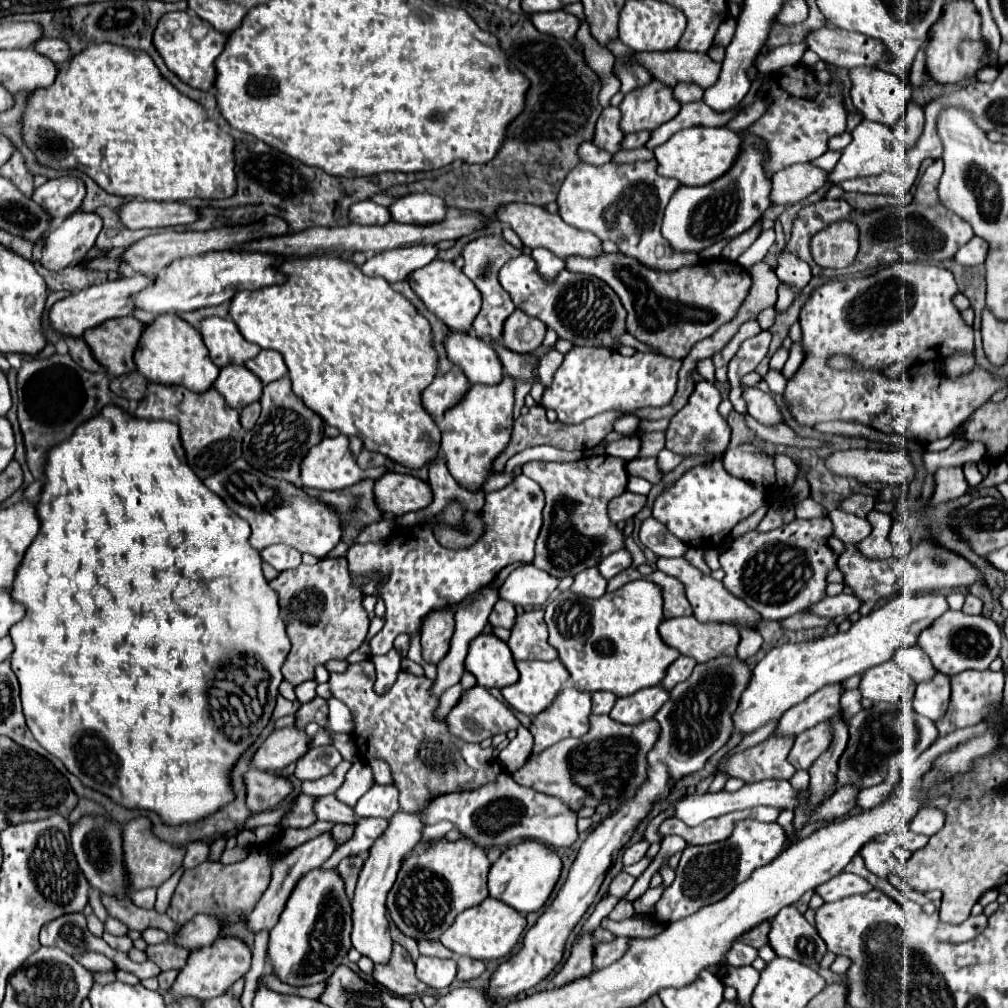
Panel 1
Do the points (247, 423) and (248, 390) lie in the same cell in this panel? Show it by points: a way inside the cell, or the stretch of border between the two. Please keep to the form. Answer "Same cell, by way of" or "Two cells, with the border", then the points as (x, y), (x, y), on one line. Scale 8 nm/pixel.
Two cells, with the border (240, 411), (243, 408), (249, 406), (249, 404), (260, 402)

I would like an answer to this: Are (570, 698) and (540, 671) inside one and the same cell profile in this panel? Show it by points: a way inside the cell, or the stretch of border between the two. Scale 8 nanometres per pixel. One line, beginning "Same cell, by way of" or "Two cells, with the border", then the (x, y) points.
Two cells, with the border (533, 718), (541, 714), (543, 710), (546, 710), (556, 700), (562, 687), (569, 683)

